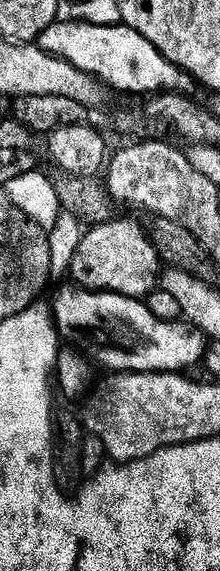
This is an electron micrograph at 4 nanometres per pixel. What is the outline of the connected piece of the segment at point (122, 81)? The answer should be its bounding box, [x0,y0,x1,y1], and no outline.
[36,22,195,95]

